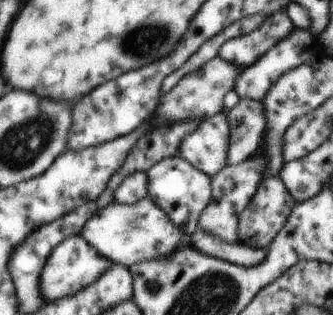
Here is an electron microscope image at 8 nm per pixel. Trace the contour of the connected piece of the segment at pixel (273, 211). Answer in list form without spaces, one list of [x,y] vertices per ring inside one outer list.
[[[273,175],[273,177],[267,177],[267,179],[264,178],[255,196],[241,213],[237,229],[237,242],[251,247],[251,249],[267,250],[271,241],[277,237],[277,233],[285,226],[293,210],[294,203],[293,197],[285,189],[285,185],[283,185],[279,175]]]

